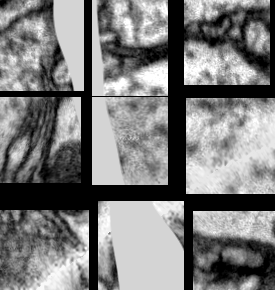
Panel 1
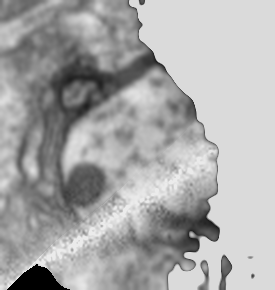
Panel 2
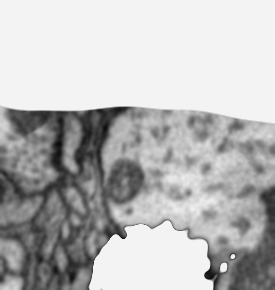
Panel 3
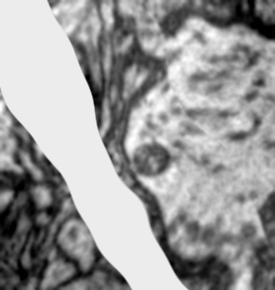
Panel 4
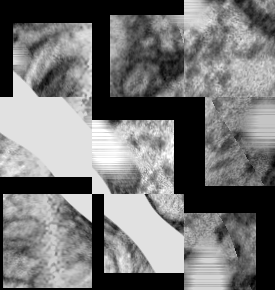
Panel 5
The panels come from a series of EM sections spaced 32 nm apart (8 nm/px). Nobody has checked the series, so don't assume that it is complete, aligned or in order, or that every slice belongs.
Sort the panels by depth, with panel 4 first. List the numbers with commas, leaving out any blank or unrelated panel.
4, 3, 2, 5, 1

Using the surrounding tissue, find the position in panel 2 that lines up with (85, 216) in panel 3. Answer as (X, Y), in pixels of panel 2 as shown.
(50, 213)

